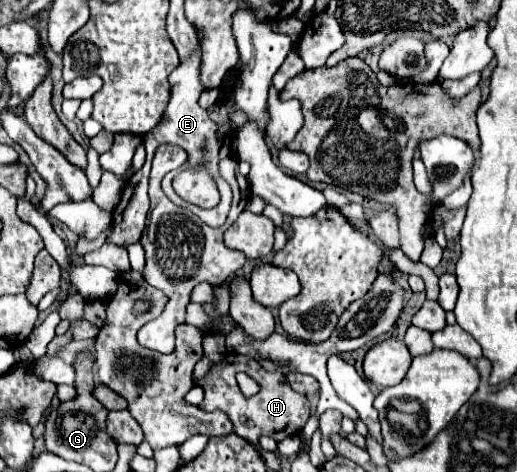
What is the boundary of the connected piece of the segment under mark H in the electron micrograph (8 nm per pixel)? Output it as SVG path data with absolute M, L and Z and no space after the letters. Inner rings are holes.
M226 353L224 359L220 363L214 363L212 369L200 377L194 379L194 385L204 389L204 401L200 403L200 407L204 411L226 411L236 427L236 433L246 439L248 443L256 445L258 439L262 435L272 437L274 441L282 441L284 435L296 435L308 421L310 417L310 403L304 395L296 393L286 381L284 381L284 373L280 369L276 371L266 371L262 367L260 361L250 359L246 355L238 355L238 353ZM244 371L248 373L252 379L256 379L260 383L260 391L254 397L244 397L238 383L236 383L236 373Z

